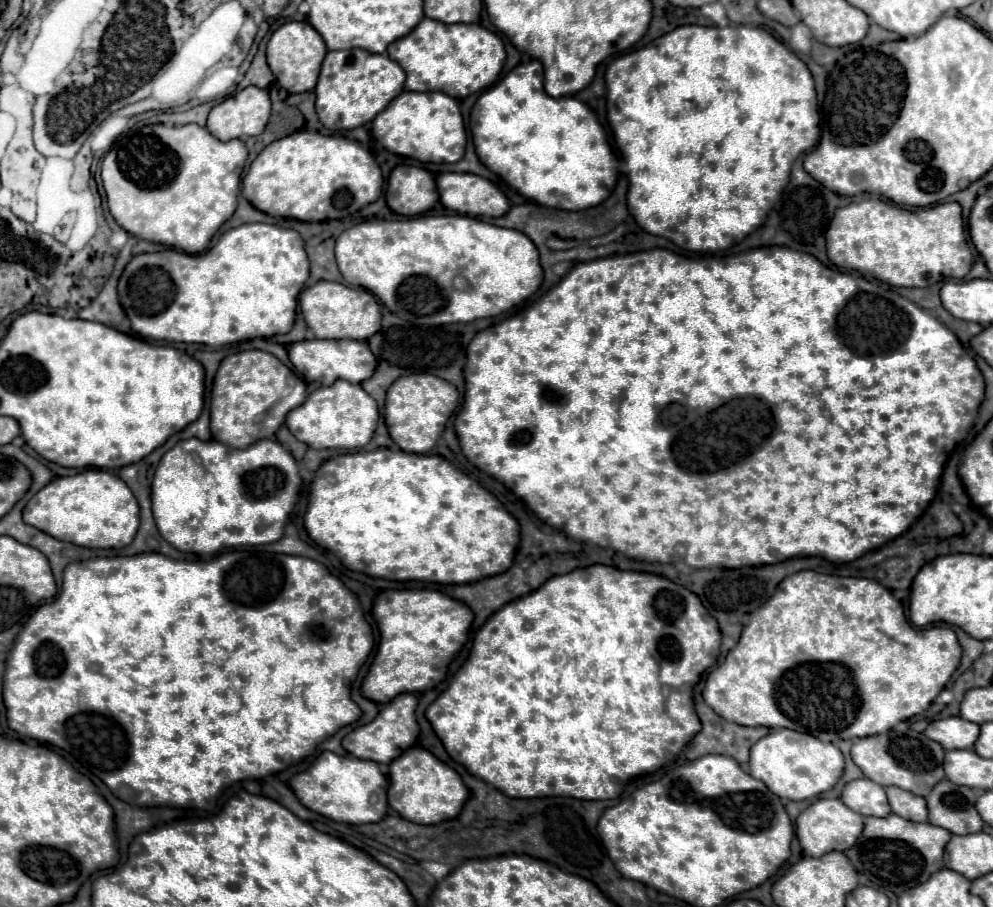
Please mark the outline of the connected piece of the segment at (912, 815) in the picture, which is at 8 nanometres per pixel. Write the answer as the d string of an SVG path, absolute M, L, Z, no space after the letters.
M886 787L886 795L888 795L888 803L892 807L892 813L896 813L908 821L926 821L928 819L924 797L912 795L910 791L904 791L900 787Z

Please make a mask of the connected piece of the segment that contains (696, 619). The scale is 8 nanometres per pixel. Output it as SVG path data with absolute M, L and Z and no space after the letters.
M590 565L584 569L574 569L566 575L550 577L540 589L518 597L492 613L476 633L468 661L453 675L448 688L426 709L426 719L432 723L432 729L454 761L510 798L567 796L574 799L616 799L632 777L670 765L688 745L688 741L700 731L700 719L692 705L692 687L700 681L702 671L716 663L718 649L720 631L716 619L686 587L654 573Z

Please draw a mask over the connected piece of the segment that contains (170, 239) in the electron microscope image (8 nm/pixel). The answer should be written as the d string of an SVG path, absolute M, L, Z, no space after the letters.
M196 123L166 127L144 125L120 135L102 161L102 183L108 197L108 209L122 229L146 241L162 243L184 253L202 253L208 249L214 233L232 217L238 205L240 175L246 165L246 145L240 139L220 143L206 127Z

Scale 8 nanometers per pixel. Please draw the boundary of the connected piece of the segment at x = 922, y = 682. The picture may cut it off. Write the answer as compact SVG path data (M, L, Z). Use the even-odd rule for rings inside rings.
M798 571L790 577L786 577L774 591L774 595L758 607L750 615L750 623L742 629L738 645L726 655L726 661L710 671L704 683L702 697L704 701L726 721L746 725L746 727L786 727L800 733L808 733L820 741L836 741L836 739L854 739L854 737L868 737L868 735L880 735L884 731L890 731L896 723L910 719L912 715L918 715L928 709L928 705L934 701L934 697L944 689L952 673L956 671L960 663L960 643L956 639L956 633L948 627L924 627L916 629L912 627L906 617L900 601L892 597L892 593L882 587L874 579L858 579L858 577L838 577L838 575L824 575L816 571Z

